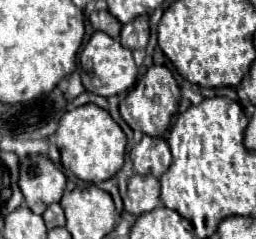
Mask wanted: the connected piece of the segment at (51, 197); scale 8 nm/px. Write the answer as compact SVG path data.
M33 155L21 159L21 173L19 173L19 187L25 195L27 207L41 215L47 205L59 203L63 189L65 189L65 175L55 163L47 157Z

